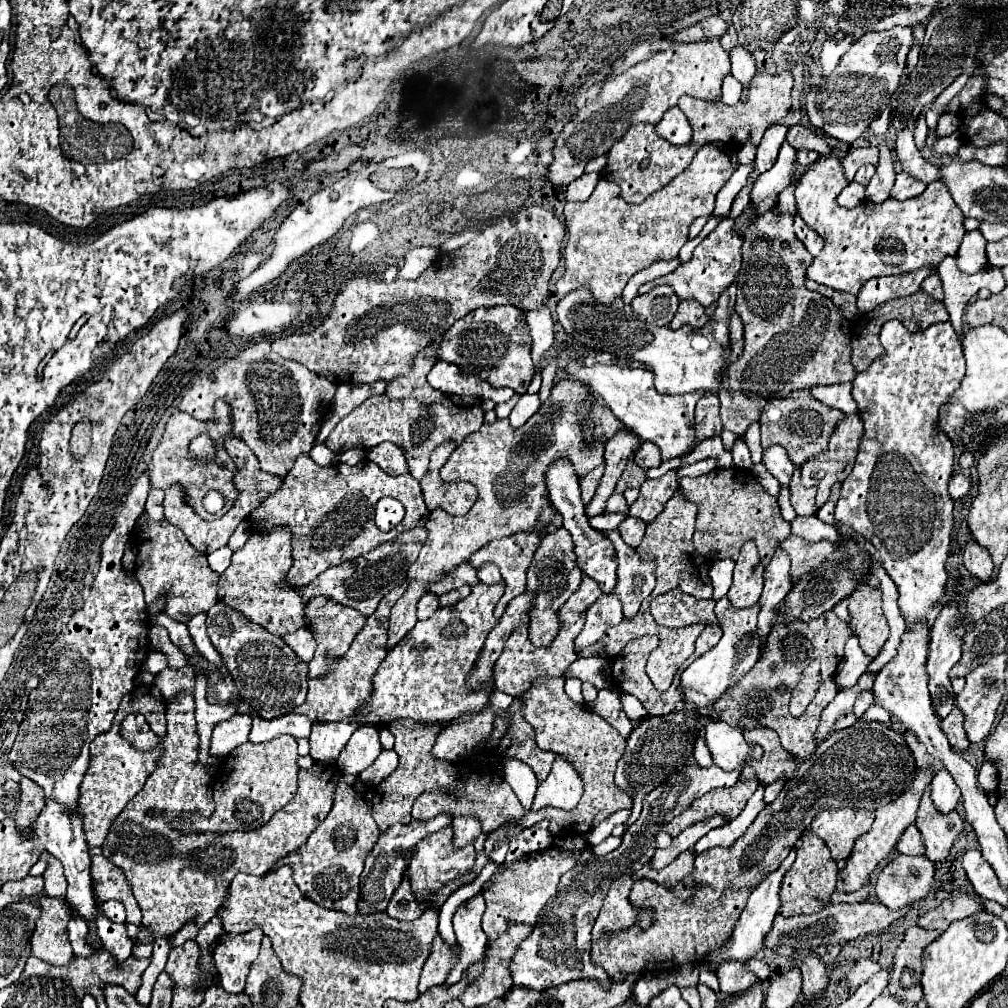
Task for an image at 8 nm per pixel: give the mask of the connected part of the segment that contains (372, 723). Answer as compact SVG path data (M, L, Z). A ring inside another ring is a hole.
M505 583L473 585L469 597L455 605L439 607L427 621L417 621L413 631L401 639L373 675L373 693L369 703L357 709L355 717L335 723L315 723L309 735L309 755L315 761L337 761L341 749L357 727L387 727L397 719L409 719L417 725L447 727L455 719L479 713L489 705L493 689L471 691L465 681L475 667L487 633L497 625L493 609L505 591Z

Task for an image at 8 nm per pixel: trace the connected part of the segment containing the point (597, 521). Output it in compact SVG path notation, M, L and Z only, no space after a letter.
M605 513L589 518L589 524L594 529L605 532L618 528L627 515L627 513Z

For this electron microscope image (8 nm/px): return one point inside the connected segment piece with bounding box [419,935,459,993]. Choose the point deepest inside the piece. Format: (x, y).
(441, 961)

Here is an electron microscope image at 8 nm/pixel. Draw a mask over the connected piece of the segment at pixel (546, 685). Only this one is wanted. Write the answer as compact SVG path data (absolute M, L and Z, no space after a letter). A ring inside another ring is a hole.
M565 677L533 679L533 685L519 697L521 715L535 729L535 741L543 751L553 751L573 763L579 777L583 779L583 797L581 803L577 803L577 807L571 811L549 809L549 807L541 811L529 811L525 817L517 821L517 825L531 827L537 821L547 819L549 821L547 829L553 837L575 837L589 833L611 813L619 809L631 809L633 799L625 791L621 791L613 781L617 761L625 752L627 741L603 717L589 711L585 705L569 699L563 685L565 685Z

